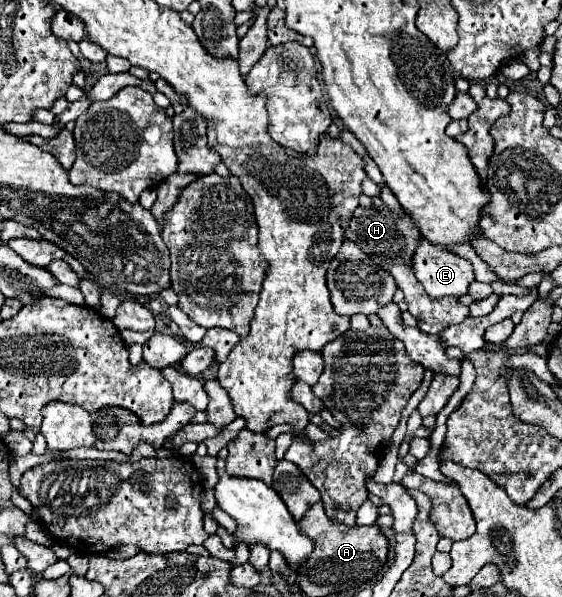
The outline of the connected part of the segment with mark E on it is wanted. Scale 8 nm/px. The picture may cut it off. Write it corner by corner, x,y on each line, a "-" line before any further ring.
418,238
412,256
412,270
430,298
462,296
474,280
472,264
444,246
432,246
426,238

